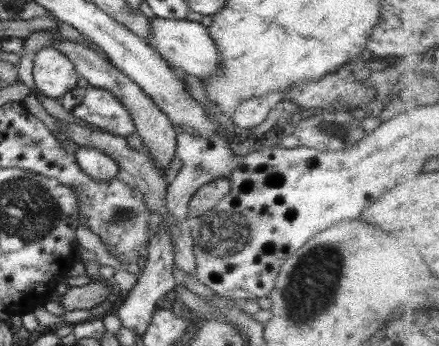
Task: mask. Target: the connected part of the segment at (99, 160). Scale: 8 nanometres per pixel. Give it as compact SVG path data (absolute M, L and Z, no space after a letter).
M76 145L74 159L79 169L96 182L113 180L118 171L118 164L111 157L94 148Z

